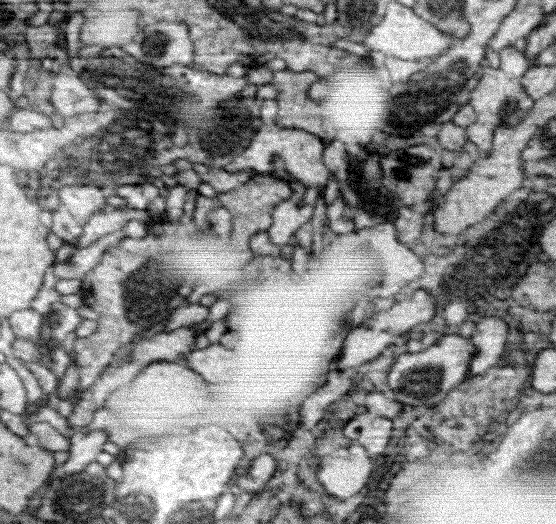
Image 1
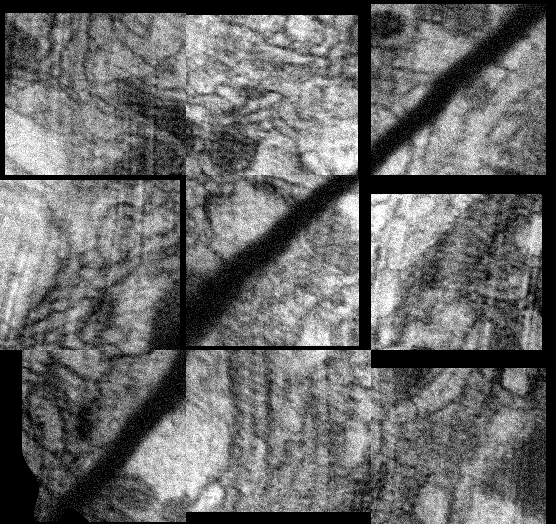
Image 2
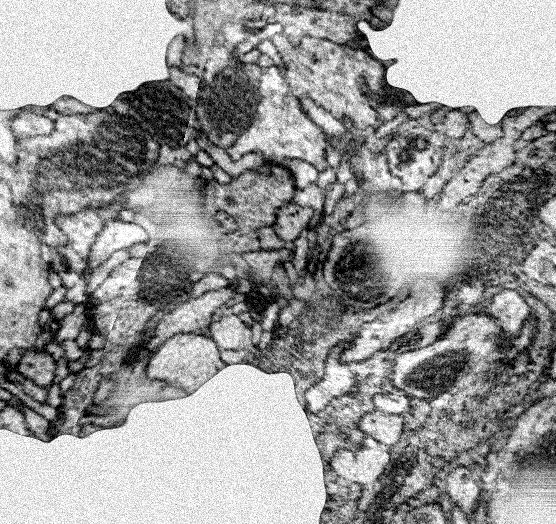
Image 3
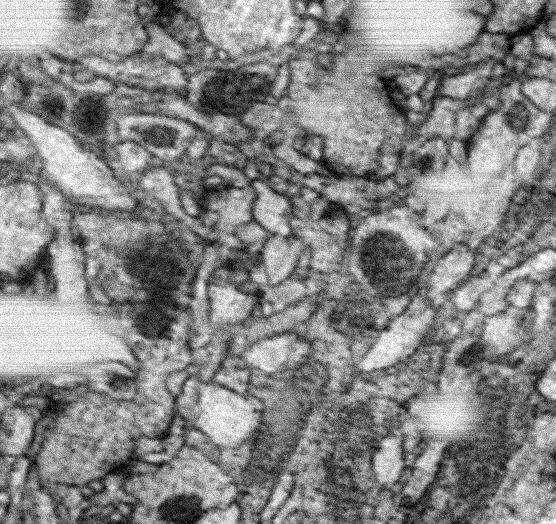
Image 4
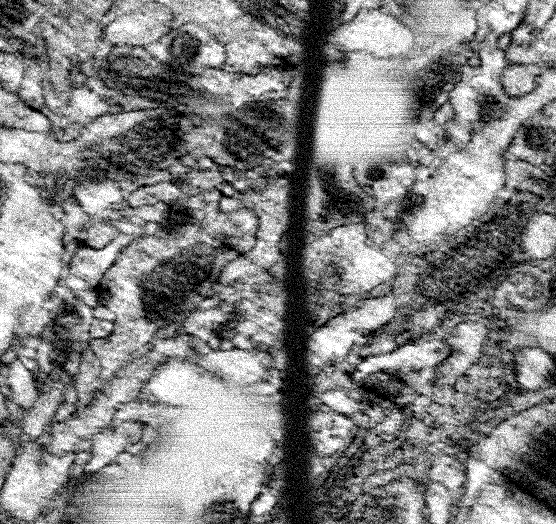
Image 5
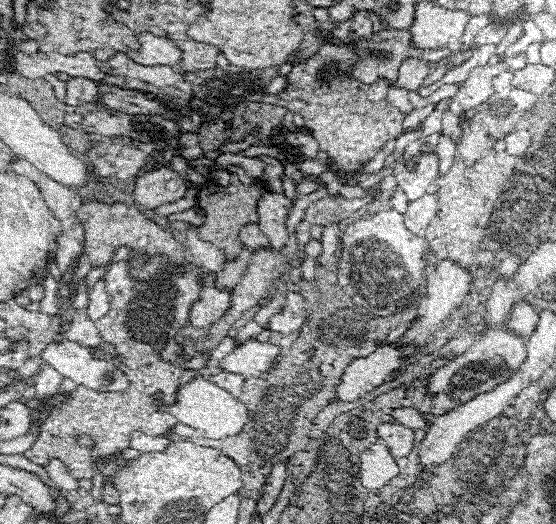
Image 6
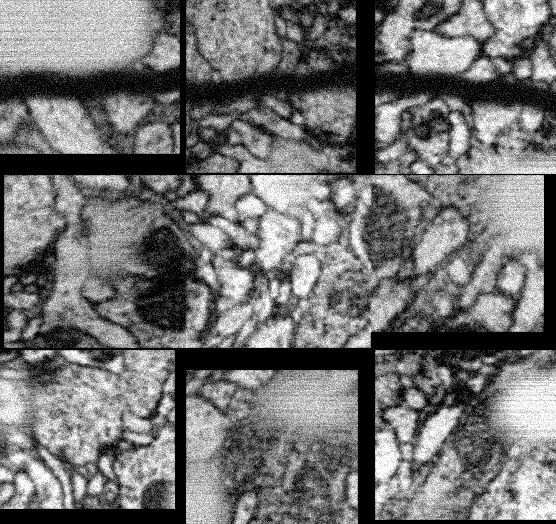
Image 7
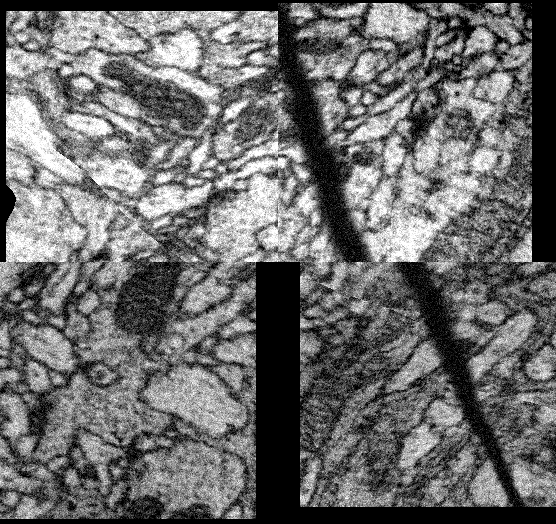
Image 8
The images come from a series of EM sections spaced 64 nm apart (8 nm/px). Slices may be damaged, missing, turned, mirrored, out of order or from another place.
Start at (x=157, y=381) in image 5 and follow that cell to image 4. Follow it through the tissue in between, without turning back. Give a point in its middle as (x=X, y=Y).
(x=229, y=419)

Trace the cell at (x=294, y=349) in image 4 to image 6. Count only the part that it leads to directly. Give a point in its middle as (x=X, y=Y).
(x=256, y=359)

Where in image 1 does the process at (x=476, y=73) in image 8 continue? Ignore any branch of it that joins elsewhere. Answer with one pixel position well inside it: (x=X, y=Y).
(x=541, y=39)

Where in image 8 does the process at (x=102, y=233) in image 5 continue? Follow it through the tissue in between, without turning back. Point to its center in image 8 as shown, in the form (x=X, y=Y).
(x=164, y=199)

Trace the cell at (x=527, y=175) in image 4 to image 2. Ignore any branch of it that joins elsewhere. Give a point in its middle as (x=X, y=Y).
(x=510, y=124)

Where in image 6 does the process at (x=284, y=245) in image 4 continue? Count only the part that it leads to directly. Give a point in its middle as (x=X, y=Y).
(x=266, y=266)

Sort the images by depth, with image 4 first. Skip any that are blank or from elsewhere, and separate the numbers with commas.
4, 7, 6, 8, 2, 3, 1, 5

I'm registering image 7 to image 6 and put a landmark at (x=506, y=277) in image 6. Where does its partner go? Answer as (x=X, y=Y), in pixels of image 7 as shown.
(x=497, y=242)

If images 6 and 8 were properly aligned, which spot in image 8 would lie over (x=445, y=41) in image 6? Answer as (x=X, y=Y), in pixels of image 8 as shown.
(x=409, y=35)

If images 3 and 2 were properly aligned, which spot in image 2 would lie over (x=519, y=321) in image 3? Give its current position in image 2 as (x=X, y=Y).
(x=462, y=336)

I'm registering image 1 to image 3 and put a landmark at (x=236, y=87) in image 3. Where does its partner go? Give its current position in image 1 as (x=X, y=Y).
(x=233, y=116)

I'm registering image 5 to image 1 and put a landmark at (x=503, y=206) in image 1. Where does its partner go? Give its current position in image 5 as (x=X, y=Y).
(x=486, y=205)

